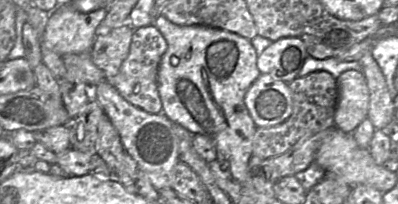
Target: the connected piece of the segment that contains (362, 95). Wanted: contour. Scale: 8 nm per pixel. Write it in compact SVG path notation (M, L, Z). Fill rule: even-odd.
M347 70L337 79L338 102L334 115L335 127L344 133L352 131L368 116L369 89L364 74Z

